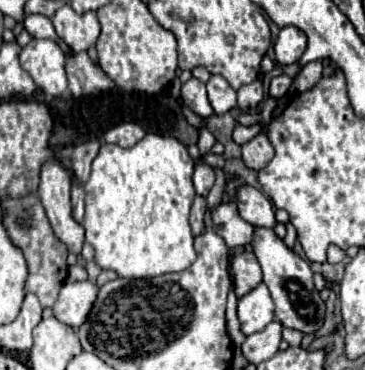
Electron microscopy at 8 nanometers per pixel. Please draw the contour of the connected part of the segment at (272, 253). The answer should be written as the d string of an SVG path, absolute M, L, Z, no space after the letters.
M268 227L254 229L252 251L262 267L264 283L272 293L272 299L276 305L276 311L274 311L276 319L284 327L292 327L292 329L298 329L302 333L318 333L322 323L324 323L326 305L320 299L320 293L316 291L316 287L312 283L310 265L304 259L300 259L280 237L276 237L274 229L268 229Z

